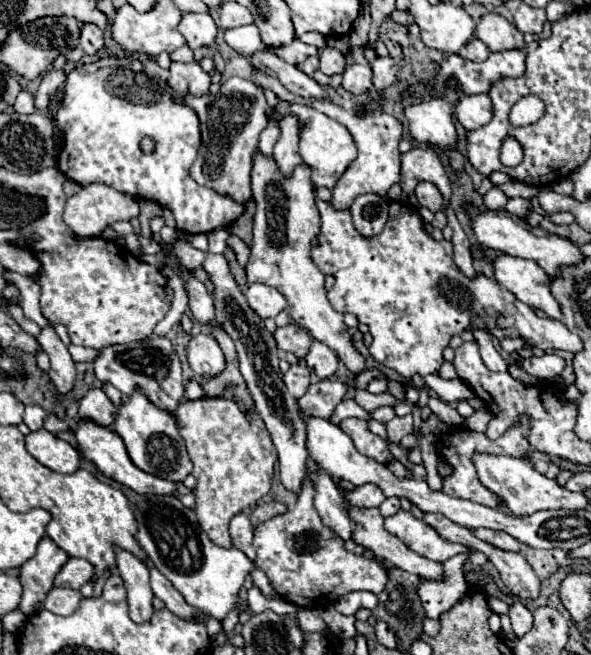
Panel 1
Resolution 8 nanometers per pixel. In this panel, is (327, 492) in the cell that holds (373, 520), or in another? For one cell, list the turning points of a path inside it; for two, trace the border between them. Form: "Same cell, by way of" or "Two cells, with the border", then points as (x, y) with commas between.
Two cells, with the border (347, 505), (350, 518), (354, 521), (355, 524), (353, 539), (358, 544), (361, 544), (362, 546), (364, 546), (364, 548), (367, 549)

